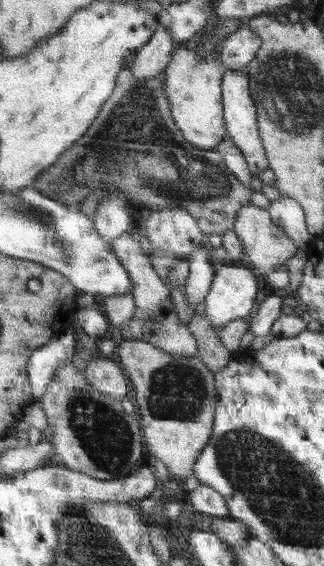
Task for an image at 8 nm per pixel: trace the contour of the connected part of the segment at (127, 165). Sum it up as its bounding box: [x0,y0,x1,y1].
[30,51,250,233]

